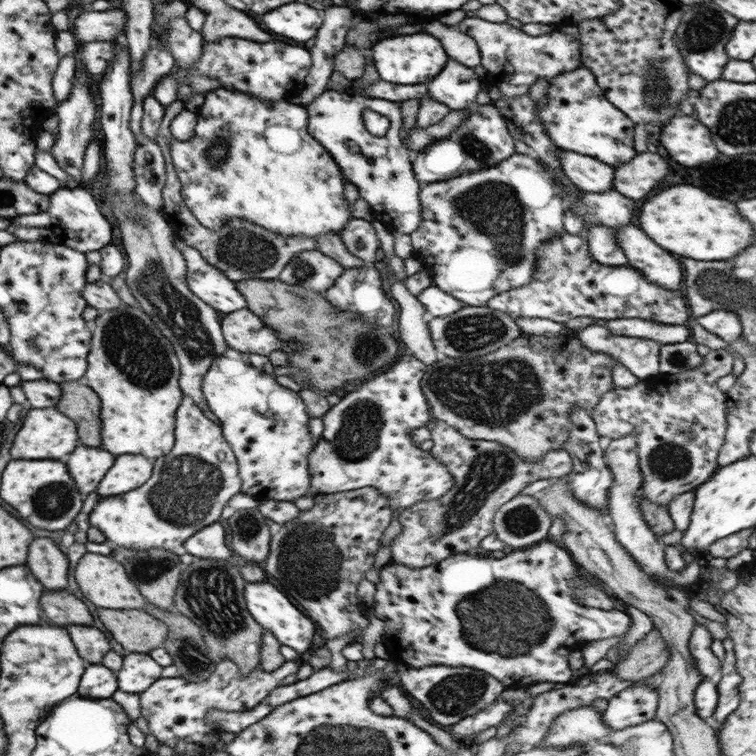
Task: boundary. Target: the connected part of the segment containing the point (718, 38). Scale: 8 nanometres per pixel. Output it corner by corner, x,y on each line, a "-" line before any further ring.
712,1
692,4
685,8
685,13
676,29
675,41
691,73
702,76
708,82
721,78
722,71
730,59
725,46
738,23
739,20
735,16

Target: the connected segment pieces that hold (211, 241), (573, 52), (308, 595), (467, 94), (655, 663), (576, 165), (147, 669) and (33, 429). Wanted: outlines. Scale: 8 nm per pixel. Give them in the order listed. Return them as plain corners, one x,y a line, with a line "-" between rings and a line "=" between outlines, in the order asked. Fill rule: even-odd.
180,100
174,101
166,107
165,121
161,123
157,144
162,152
164,166
166,166
166,183
162,189
162,209
163,218
172,227
176,236
188,246
195,248
201,257
220,272
238,283
242,280
261,279
273,280
279,279
279,274
284,267
299,253
305,250
314,250
317,248
317,240
306,238
305,236
280,236
275,232
265,230
253,222
242,219
228,219
225,224
217,230
210,230
190,213
184,199
181,195
181,184
174,170
172,158
170,156
170,143
172,143
171,122
185,109
185,103
=
476,16
462,20
458,24
458,30
477,42
481,65
486,69
489,78
487,83
490,87
499,88
501,98
527,94
532,84
540,78
550,82
555,76
576,70
582,65
579,38
563,33
558,28
539,36
531,36
505,22
488,22
=
374,487
323,495
317,498
313,508
300,511
295,519
284,523
275,535
271,536
269,555
264,562
266,572
276,578
276,588
280,589
299,609
322,629
323,638
334,640
356,630
362,632
369,625
366,605
358,599
358,582
365,578
365,572
375,561
380,537
392,520
392,509
388,497
=
456,59
448,60
436,80
427,83
429,89
426,96
451,110
462,110
476,102
482,83
473,68
=
653,629
630,648
624,662
617,664
611,673
620,680
638,683
638,680
646,680
650,676
660,674
668,660
670,660
668,644
662,639
662,635
=
560,150
556,153
560,160
562,174
584,193
604,193
612,189
614,170
612,166
574,152
=
126,653
123,666
117,670
117,686
119,690
128,693
142,693
160,678
162,667
157,664
148,653
=
54,406
50,408
30,409
22,428
16,434
14,446
10,450
14,460
60,460
62,456
70,454
78,446
76,424
60,414

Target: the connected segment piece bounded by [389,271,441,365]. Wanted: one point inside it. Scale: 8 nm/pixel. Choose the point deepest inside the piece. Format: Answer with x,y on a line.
415,336

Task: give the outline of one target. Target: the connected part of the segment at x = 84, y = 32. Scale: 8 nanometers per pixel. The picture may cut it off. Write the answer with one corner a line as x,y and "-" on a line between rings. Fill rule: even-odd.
120,7
107,11
80,11
75,13
70,30
81,44
113,42
119,36
124,37
126,21
126,13

